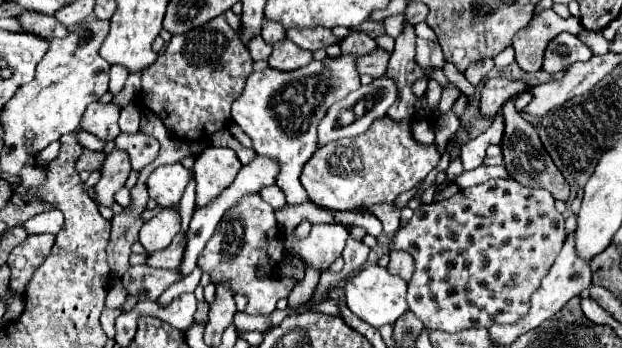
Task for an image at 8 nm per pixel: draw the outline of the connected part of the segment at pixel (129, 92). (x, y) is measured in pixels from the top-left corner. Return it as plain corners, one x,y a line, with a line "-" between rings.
142,71
130,73
130,77
128,77
128,81
126,81
126,85
124,85
124,89
122,89
118,95
114,95
114,103
126,107
126,105
138,95
140,83
142,83

